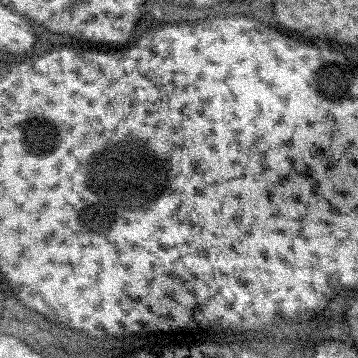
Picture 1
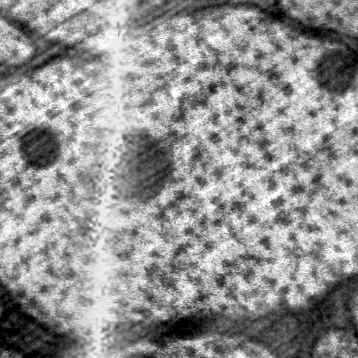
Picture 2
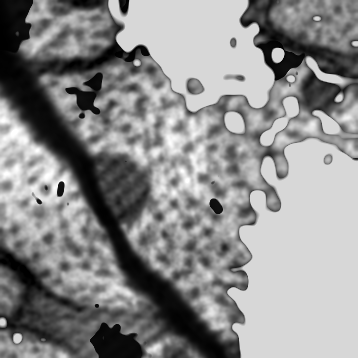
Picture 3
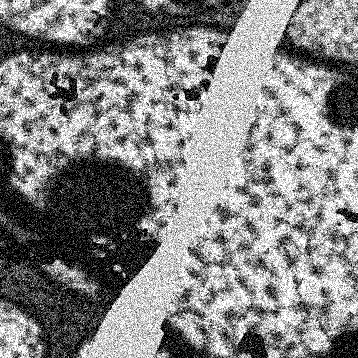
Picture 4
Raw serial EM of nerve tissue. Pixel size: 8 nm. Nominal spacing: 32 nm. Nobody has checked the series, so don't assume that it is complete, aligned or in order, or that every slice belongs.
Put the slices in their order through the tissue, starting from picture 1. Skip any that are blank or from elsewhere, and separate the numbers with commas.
1, 2, 4, 3

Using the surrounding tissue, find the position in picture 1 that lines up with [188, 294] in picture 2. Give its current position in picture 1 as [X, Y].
[187, 305]

